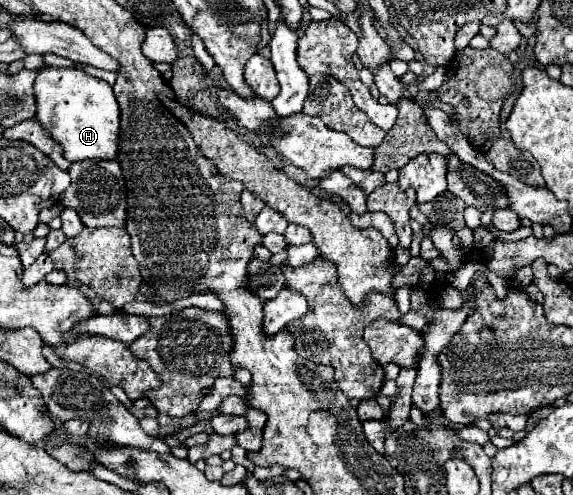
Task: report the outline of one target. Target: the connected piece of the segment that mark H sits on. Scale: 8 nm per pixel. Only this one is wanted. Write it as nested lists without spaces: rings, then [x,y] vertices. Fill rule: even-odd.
[[[46,67],[38,73],[36,83],[38,121],[48,133],[64,147],[68,161],[84,159],[116,159],[118,157],[118,131],[120,131],[120,107],[112,87],[80,69]]]

